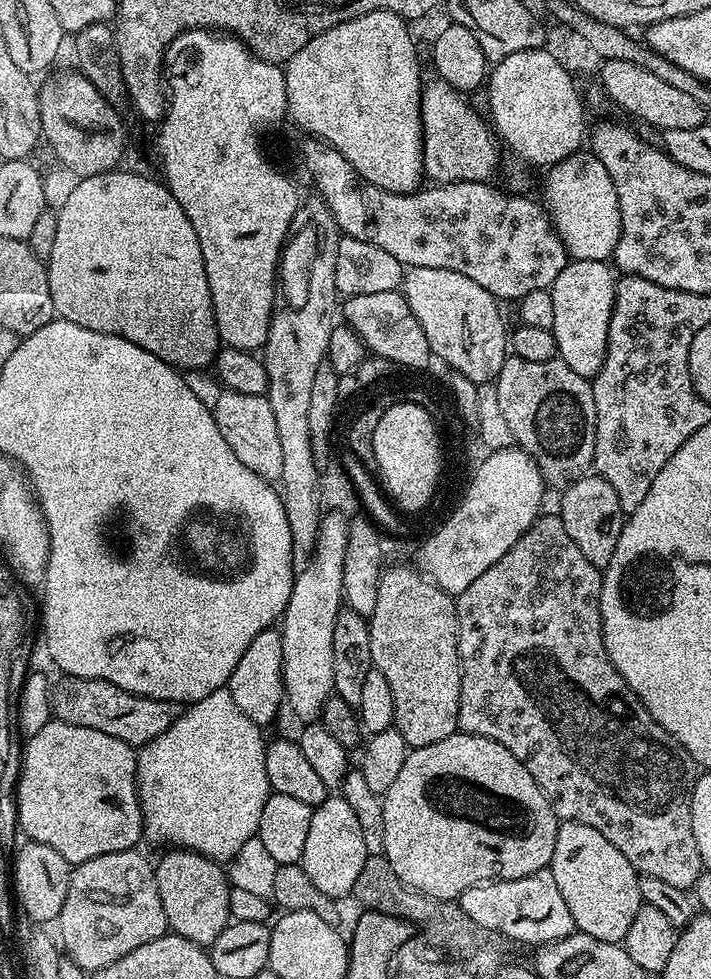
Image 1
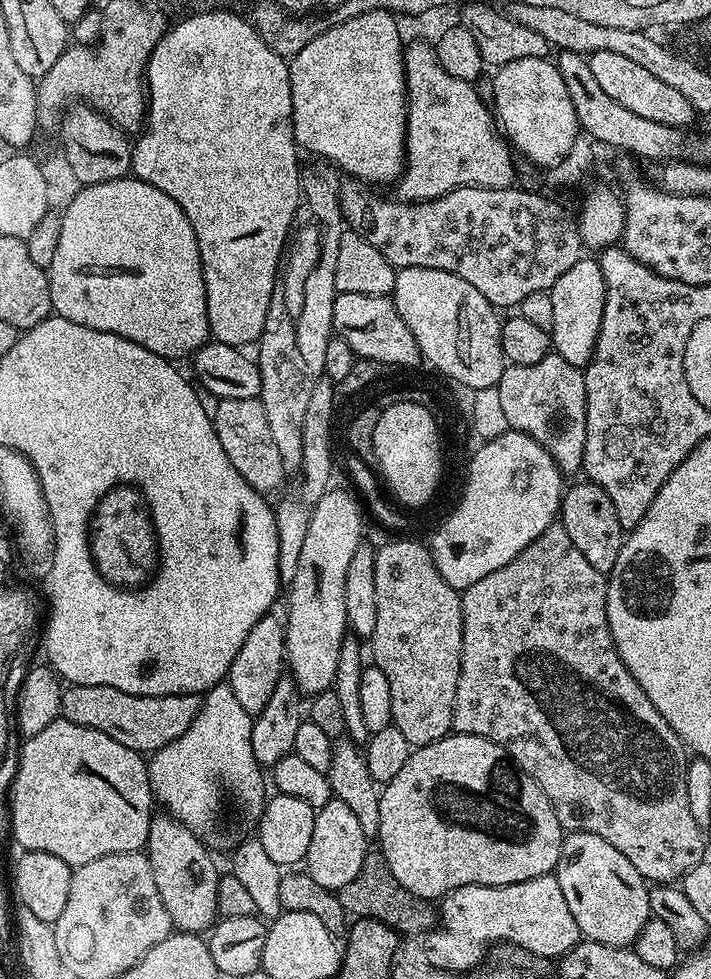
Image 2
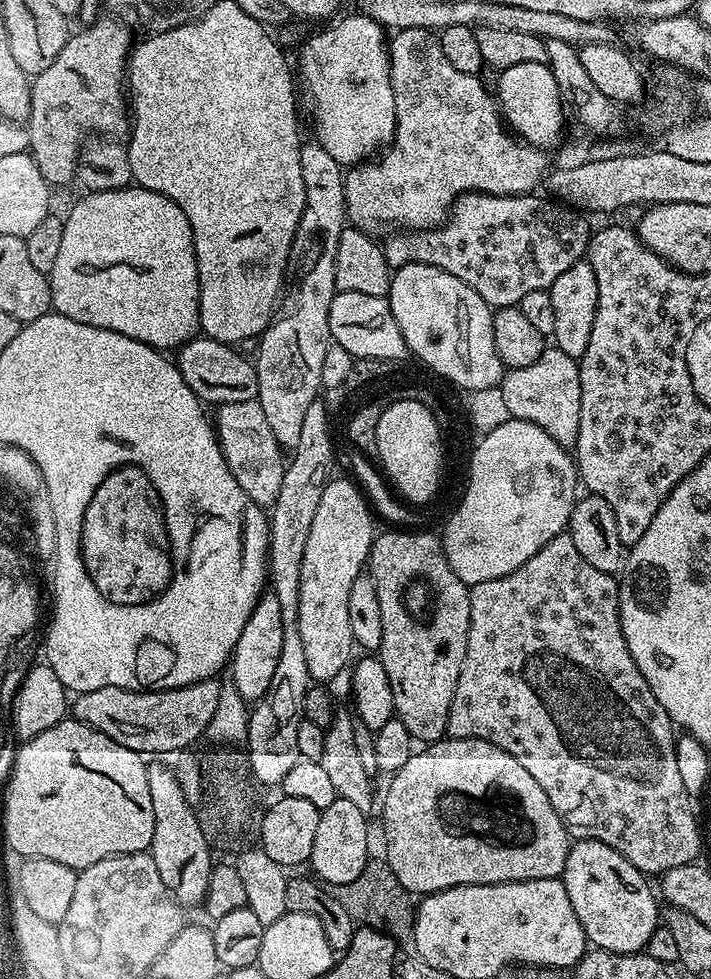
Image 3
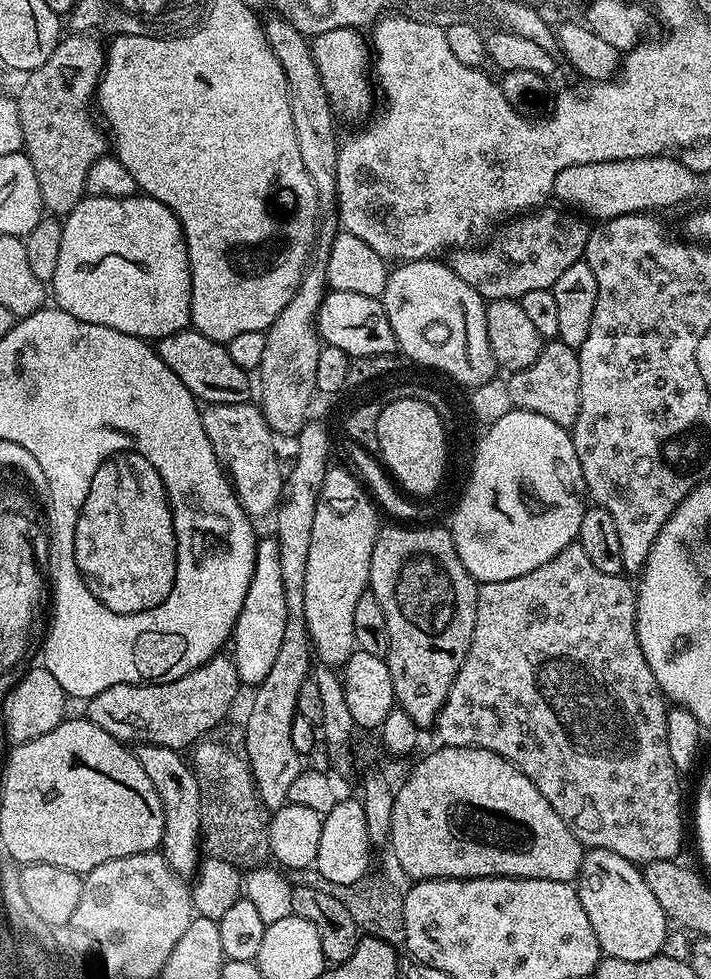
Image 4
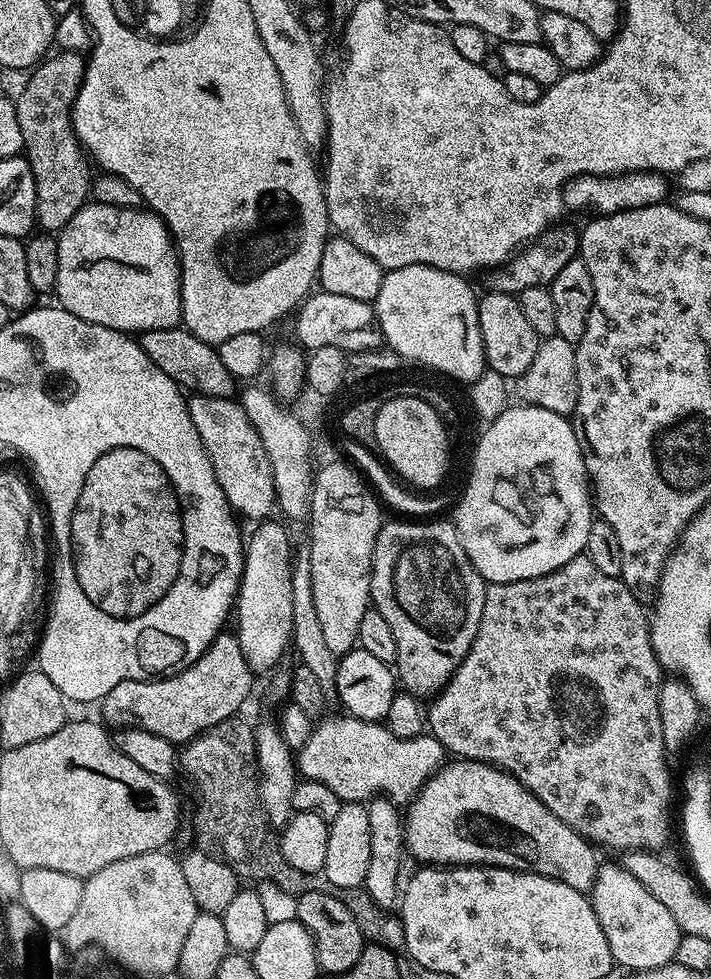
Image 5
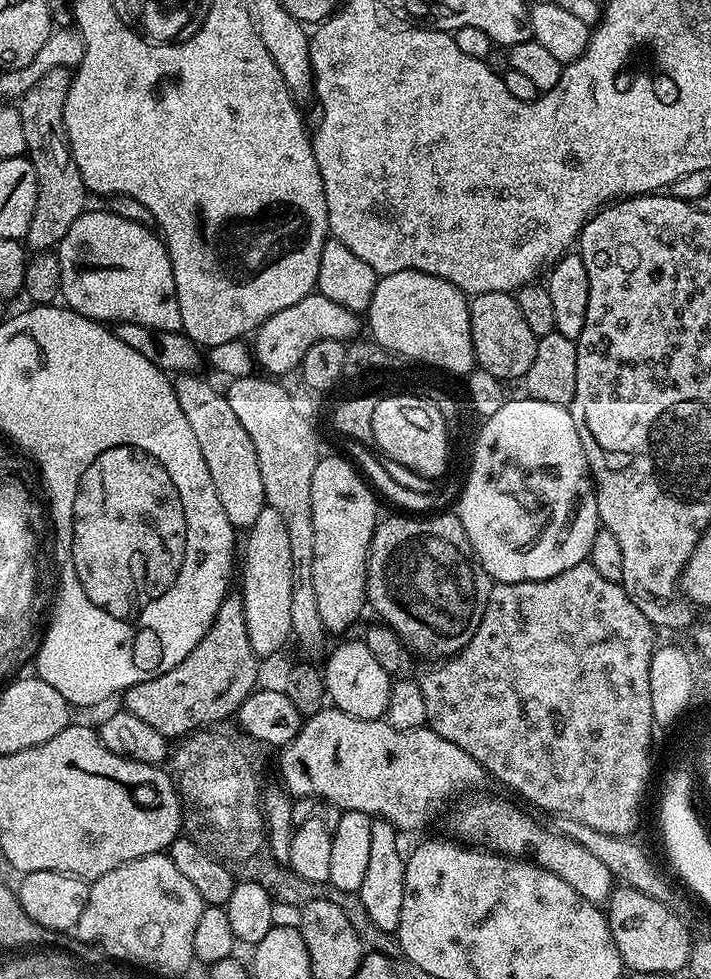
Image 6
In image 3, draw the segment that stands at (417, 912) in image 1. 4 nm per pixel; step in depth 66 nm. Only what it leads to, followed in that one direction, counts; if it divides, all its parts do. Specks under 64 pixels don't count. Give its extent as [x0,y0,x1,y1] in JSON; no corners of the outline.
[330,859,416,942]

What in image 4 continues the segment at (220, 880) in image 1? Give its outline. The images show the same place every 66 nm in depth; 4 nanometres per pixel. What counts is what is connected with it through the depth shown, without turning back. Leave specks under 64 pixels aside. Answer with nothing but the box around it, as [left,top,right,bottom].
[135,744,202,878]

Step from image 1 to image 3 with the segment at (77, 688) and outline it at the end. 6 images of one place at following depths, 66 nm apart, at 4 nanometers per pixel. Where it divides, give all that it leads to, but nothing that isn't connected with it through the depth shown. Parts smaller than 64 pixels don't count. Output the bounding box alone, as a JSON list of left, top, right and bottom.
[70,678,221,754]

